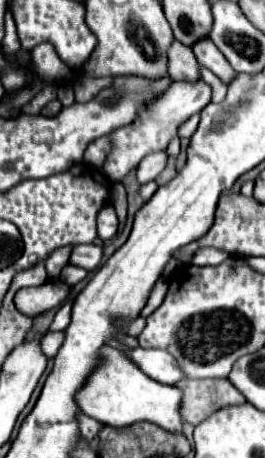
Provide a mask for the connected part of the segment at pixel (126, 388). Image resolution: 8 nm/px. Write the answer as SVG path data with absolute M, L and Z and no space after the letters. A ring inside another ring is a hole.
M105 348L105 364L93 372L89 378L89 384L81 388L81 394L77 394L77 406L91 418L95 418L101 424L107 426L129 426L141 420L155 422L157 426L169 430L169 432L181 432L183 420L179 416L179 402L181 402L181 390L175 386L165 386L149 376L145 376L119 348Z

